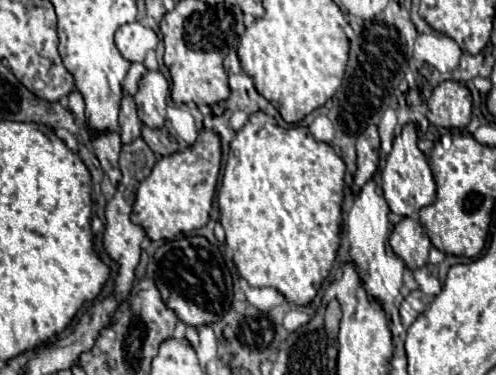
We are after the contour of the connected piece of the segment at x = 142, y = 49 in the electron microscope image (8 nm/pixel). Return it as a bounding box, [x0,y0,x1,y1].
[115,22,157,62]

